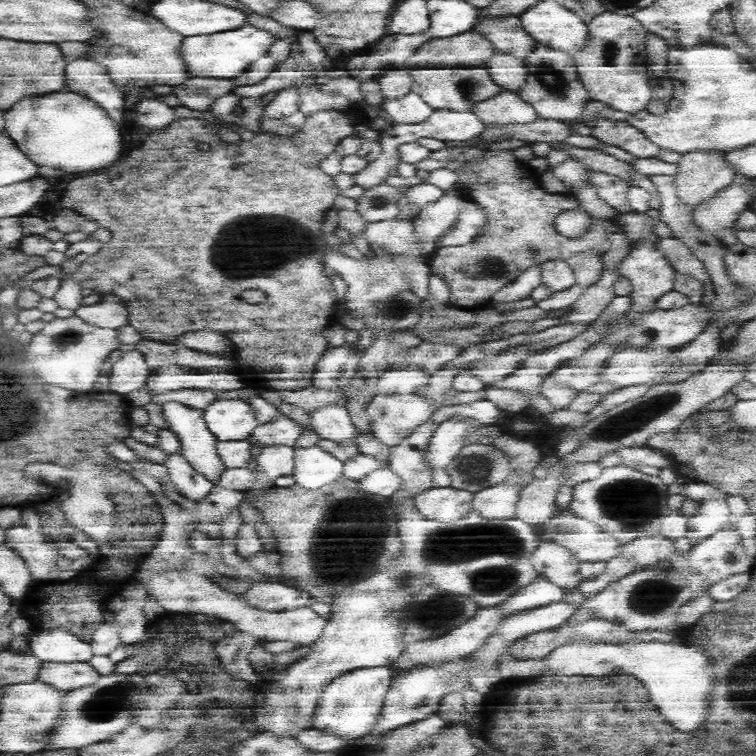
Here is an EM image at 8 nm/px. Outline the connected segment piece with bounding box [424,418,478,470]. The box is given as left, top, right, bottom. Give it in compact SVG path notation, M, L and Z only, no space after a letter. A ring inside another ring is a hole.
M452 418L448 422L442 422L436 426L434 434L430 436L430 442L424 452L424 462L430 470L436 468L448 468L452 460L460 454L464 446L464 438L470 428L478 426L476 420L470 418Z

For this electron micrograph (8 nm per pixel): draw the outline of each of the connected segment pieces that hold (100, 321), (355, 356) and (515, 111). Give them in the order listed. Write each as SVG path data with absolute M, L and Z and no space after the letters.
M98 302L92 306L82 306L76 310L76 316L92 326L108 330L130 326L130 310L122 302Z
M342 344L338 348L328 348L320 358L316 372L314 372L314 386L318 390L344 390L356 378L358 360L364 356L366 350L352 350L358 344Z
M502 92L486 102L474 106L474 112L486 124L528 124L538 118L536 108L524 102L514 92Z

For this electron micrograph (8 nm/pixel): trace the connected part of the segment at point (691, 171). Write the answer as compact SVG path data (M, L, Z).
M694 150L694 152L682 154L682 160L678 162L678 172L676 172L678 198L682 204L696 208L698 204L706 202L708 198L714 198L720 190L734 184L736 176L738 176L738 172L728 162L728 152L724 152L724 150Z

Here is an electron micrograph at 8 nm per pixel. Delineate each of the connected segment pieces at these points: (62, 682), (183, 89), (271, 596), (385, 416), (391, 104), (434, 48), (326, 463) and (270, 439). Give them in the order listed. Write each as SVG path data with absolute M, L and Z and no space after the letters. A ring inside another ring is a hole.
M46 662L38 680L58 688L58 692L70 692L74 688L96 684L100 674L90 666L90 662Z
M188 78L182 86L174 86L174 96L192 108L192 110L208 110L216 98L232 92L236 84L224 78Z
M266 580L266 584L256 584L246 594L246 604L260 612L284 612L284 610L298 610L310 608L312 596L308 592L300 592L292 586Z
M376 394L366 412L372 418L372 434L386 446L400 446L418 426L426 424L438 408L430 406L420 394L382 396Z
M408 92L402 98L388 98L380 104L380 108L392 116L398 124L412 124L412 122L422 122L426 120L430 114L434 114L436 110L430 108L428 102L424 102L424 98L420 98L414 92Z
M470 30L454 38L436 38L422 44L408 58L408 68L426 68L426 64L444 66L484 66L494 56L494 46L482 34Z
M318 446L312 448L296 448L296 468L292 478L298 486L306 490L314 490L320 486L328 486L338 478L344 478L344 462L336 456L324 452Z
M280 416L278 420L260 424L248 440L252 444L260 444L262 448L266 448L266 446L292 446L294 448L296 440L304 432L306 430L300 424L296 424L294 420L290 420L288 416Z

